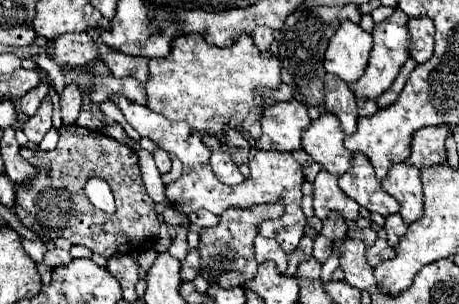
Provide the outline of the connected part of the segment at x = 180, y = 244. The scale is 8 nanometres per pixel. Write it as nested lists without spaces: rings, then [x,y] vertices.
[[[183,233],[181,237],[175,237],[175,239],[173,239],[169,253],[171,253],[175,259],[179,259],[179,261],[185,259],[185,255],[187,255],[187,241],[185,241],[185,233]]]

